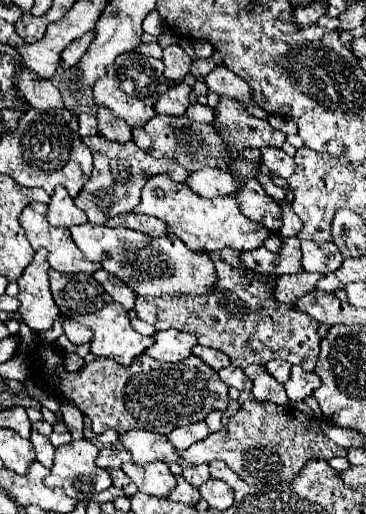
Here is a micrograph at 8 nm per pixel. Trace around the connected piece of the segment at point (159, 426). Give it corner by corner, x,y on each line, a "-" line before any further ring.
52,347
38,349
36,361
42,365
44,377
56,381
60,393
92,419
94,433
102,433
104,429
114,429
118,433
146,429
168,435
176,427
204,421
214,409
226,411
230,403
228,387
218,379
212,367
194,355
180,363
160,363
142,353
130,367
100,357
84,365
78,373
64,371
62,357

